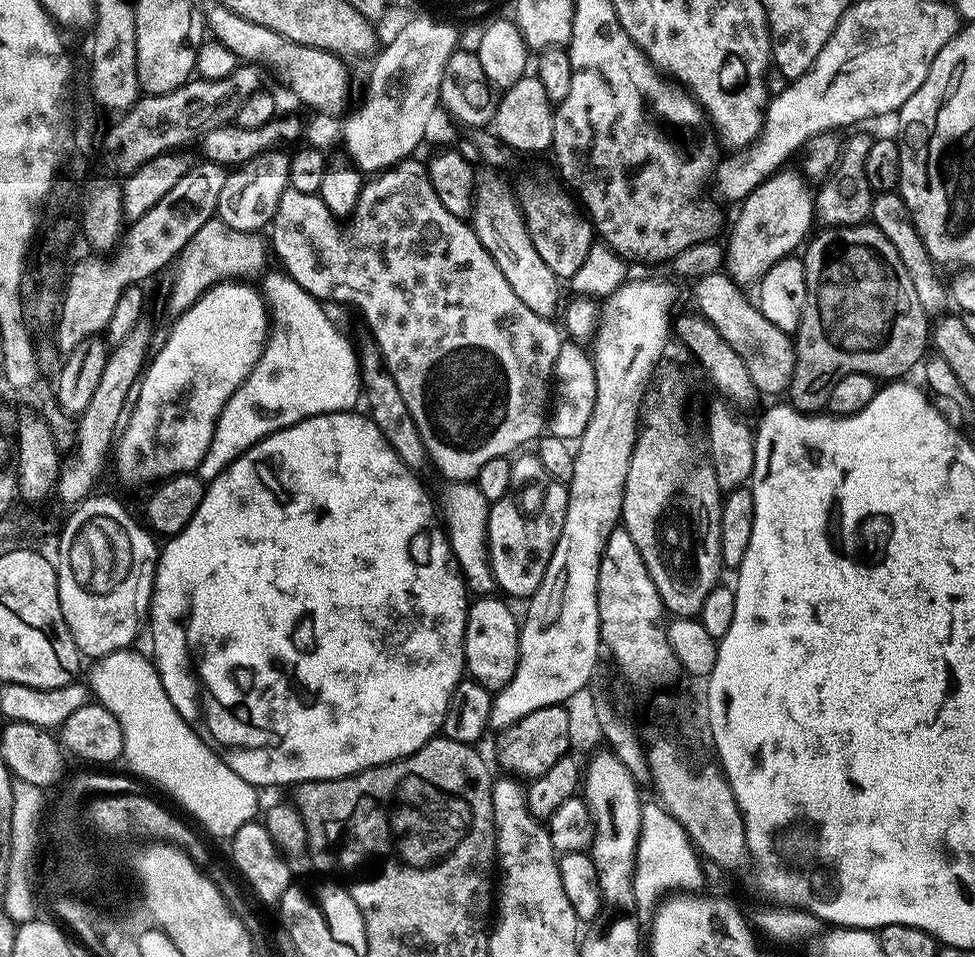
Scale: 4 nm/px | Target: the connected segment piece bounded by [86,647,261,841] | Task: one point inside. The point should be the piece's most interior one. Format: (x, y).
(159, 746)

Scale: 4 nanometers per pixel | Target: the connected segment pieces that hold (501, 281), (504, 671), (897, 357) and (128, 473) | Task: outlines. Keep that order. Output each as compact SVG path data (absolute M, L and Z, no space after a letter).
M416 158L406 159L402 163L385 169L384 172L373 175L369 180L372 181L369 184L367 181L360 189L356 210L350 220L352 238L345 236L340 228L339 219L330 212L318 194L305 194L288 187L282 194L278 210L270 225L271 251L275 257L277 254L283 271L311 296L319 300L327 300L326 298L332 295L336 300L349 300L350 303L360 307L360 312L364 315L369 330L372 331L371 339L378 346L380 357L384 360L384 366L394 378L398 391L402 393L402 399L406 402L406 407L418 426L418 434L422 434L422 442L428 451L431 465L435 465L437 470L445 476L445 481L475 481L478 470L486 466L490 458L511 457L523 449L520 448L523 444L530 443L532 439L533 443L545 431L546 413L550 408L550 385L554 380L556 359L562 343L561 329L557 325L556 329L549 317L534 314L534 310L530 310L530 306L526 306L526 302L522 302L522 298L514 294L510 282L506 282L502 270L498 270L498 262L494 262L486 246L478 242L478 234L472 229L471 223L465 217L450 214L450 210L442 206L442 201L438 199L438 194L430 183L428 167L423 161L420 163L416 161Z
M496 594L481 595L469 603L466 618L464 666L467 675L486 686L493 694L506 687L510 678L514 678L520 653L521 621L508 609L507 603L509 604L507 599Z
M865 222L828 226L820 231L824 232L817 231L802 252L806 270L806 306L802 310L802 322L794 333L796 365L786 393L792 407L813 414L827 409L830 390L842 382L846 374L864 372L867 376L892 382L907 377L904 375L925 359L930 348L930 316L918 302L910 272L882 230L872 222Z
M225 282L223 284L215 284L210 290L206 290L206 294L202 294L202 298L198 298L198 302L194 302L194 306L190 306L190 310L186 310L180 316L175 317L173 324L176 325L169 330L168 337L164 340L164 345L162 345L157 352L155 349L154 355L147 361L146 367L138 380L138 387L134 392L134 403L131 405L130 413L126 418L126 423L123 425L122 431L119 433L118 439L114 444L114 464L116 460L116 468L122 475L124 475L126 483L130 484L134 481L138 484L149 483L148 485L151 485L153 482L159 481L161 478L179 476L181 474L192 474L195 473L197 466L202 462L202 458L210 446L210 438L214 438L214 426L218 422L218 418L222 414L226 402L234 392L242 386L242 382L246 382L250 370L254 370L254 366L262 354L264 343L268 340L268 333L270 331L270 313L265 297L262 295L261 289L259 292L258 289L251 288L248 284L251 283Z

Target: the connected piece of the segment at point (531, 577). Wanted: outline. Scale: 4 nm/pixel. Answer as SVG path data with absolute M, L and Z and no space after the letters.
M524 455L512 460L510 490L502 494L502 498L491 501L488 510L488 557L492 578L495 587L501 588L499 591L508 598L531 598L538 590L554 554L558 534L562 534L568 505L567 487L546 474L546 466L542 466L539 455Z

